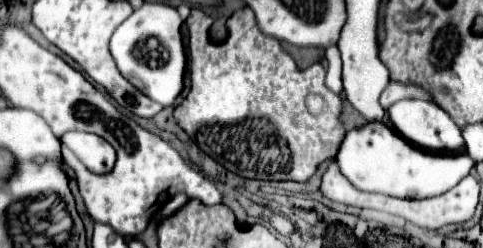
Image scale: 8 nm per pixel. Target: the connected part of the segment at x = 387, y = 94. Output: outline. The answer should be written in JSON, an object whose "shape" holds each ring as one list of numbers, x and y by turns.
{"shape":[[391,80,387,90,383,90,379,102,382,108,389,108,391,104,395,104,397,100,403,100,403,98,419,98,419,100,429,100,433,102,433,98,419,86,415,84,405,84,405,82,395,82]]}

